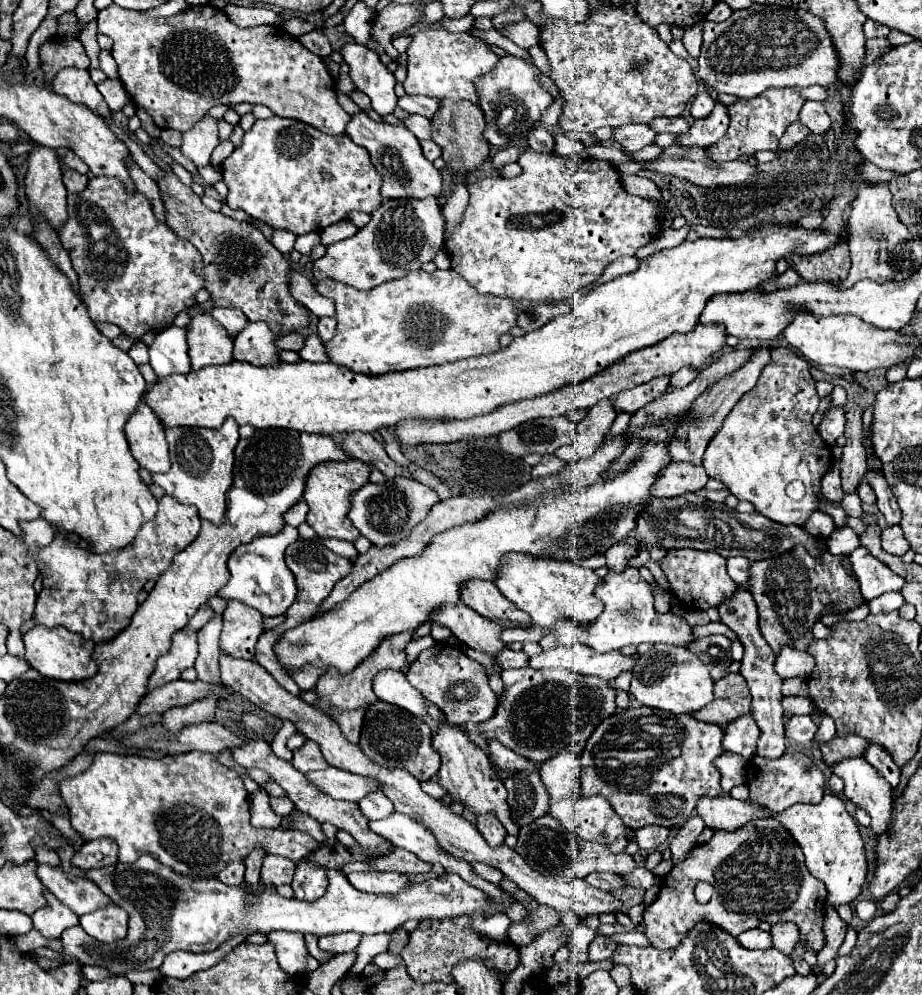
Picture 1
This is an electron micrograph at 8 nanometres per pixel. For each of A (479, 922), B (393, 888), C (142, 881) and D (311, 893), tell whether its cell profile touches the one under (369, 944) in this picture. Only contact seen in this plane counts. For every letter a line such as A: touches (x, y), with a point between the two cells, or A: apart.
A: apart
B: apart
C: touches (377, 933)
D: apart

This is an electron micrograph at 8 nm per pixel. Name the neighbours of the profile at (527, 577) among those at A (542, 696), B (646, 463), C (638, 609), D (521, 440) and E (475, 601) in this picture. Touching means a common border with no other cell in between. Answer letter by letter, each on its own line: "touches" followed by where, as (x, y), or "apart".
A: apart
B: touches (533, 557)
C: touches (590, 623)
D: apart
E: touches (512, 602)

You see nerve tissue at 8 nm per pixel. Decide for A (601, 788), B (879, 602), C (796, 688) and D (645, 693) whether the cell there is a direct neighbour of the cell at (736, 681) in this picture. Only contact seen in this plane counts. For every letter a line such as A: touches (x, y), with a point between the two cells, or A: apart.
A: touches (707, 722)
B: apart
C: apart
D: touches (710, 701)

